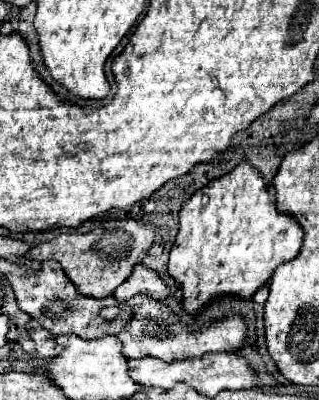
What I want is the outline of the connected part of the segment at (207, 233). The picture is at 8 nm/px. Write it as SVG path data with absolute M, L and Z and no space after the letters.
M239 163L231 173L213 179L205 189L197 191L189 201L185 201L179 213L179 225L179 233L169 253L169 275L181 287L181 305L189 315L201 313L217 297L235 295L239 299L251 299L257 289L267 285L273 271L281 263L293 261L299 255L303 241L303 229L299 223L275 209L263 177L257 173L257 169L243 163Z

